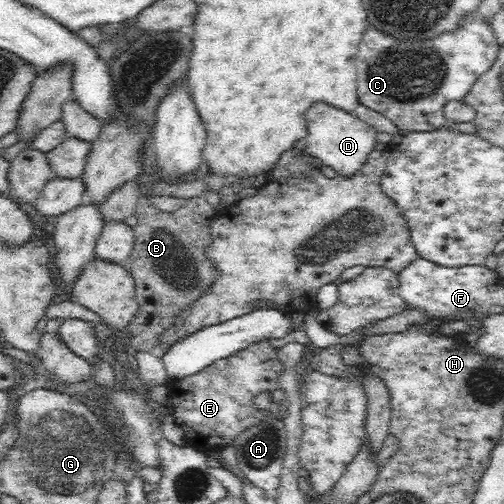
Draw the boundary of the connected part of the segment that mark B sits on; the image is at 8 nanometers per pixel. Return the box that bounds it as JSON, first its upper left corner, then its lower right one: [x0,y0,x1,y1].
[122,196,218,352]

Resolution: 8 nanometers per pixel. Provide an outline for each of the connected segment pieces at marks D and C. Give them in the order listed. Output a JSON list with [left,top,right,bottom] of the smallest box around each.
[[302,102,377,176],[356,10,501,132]]

